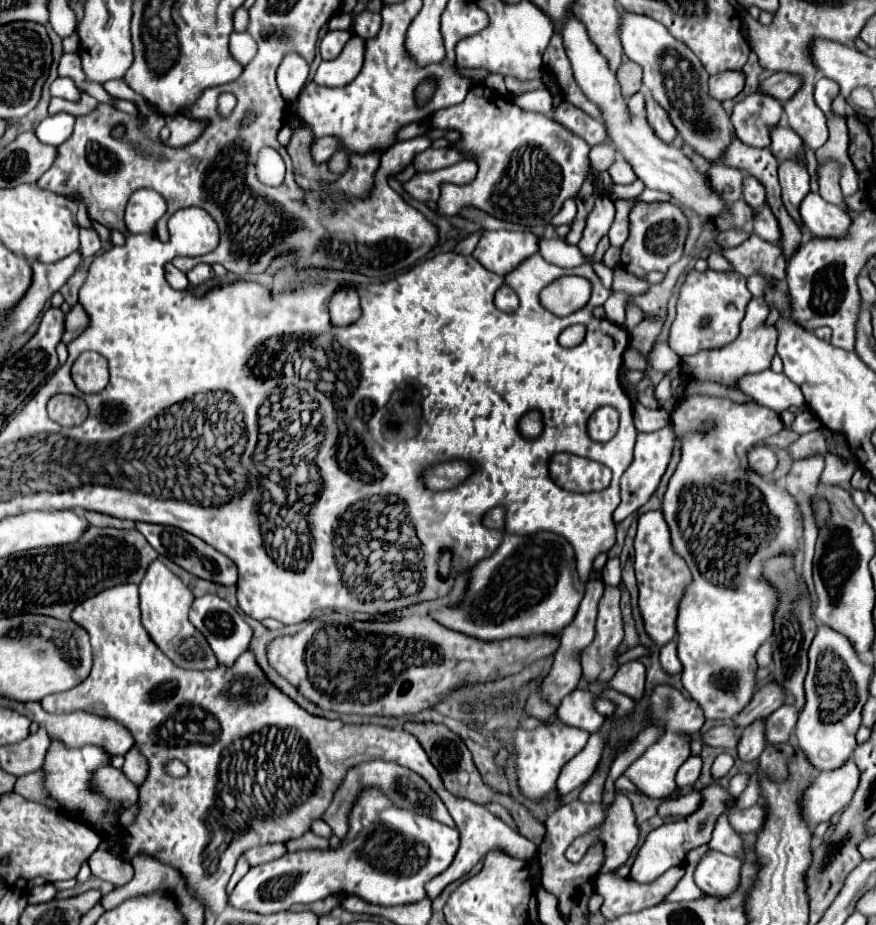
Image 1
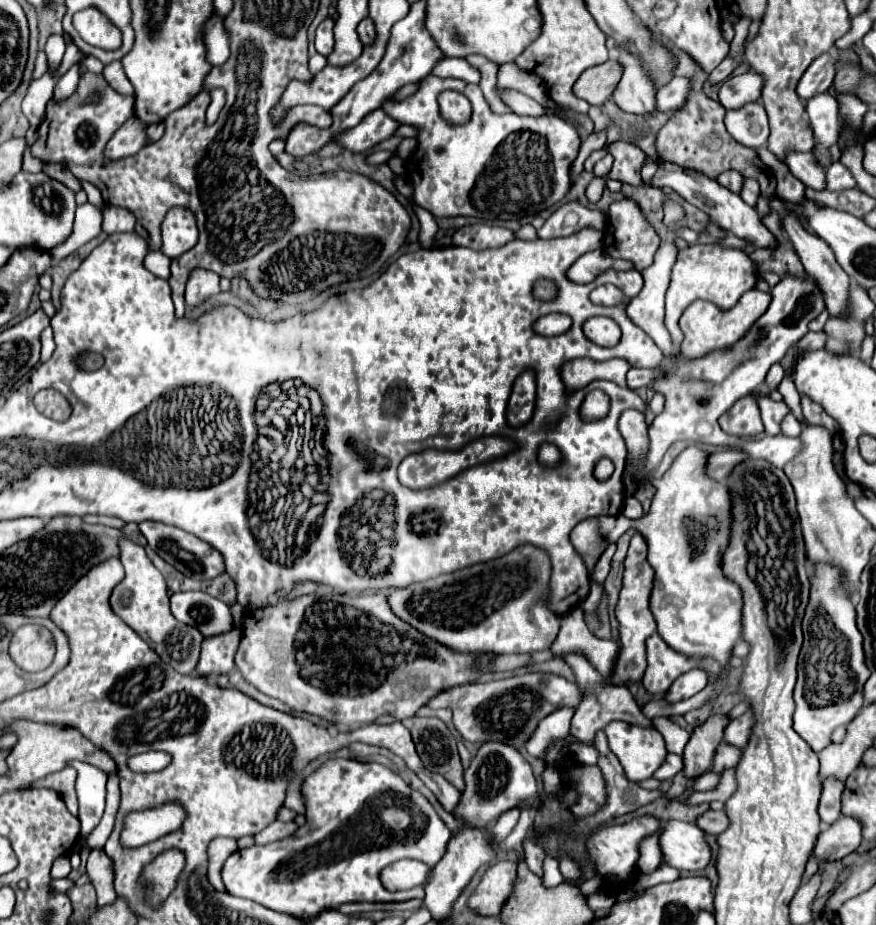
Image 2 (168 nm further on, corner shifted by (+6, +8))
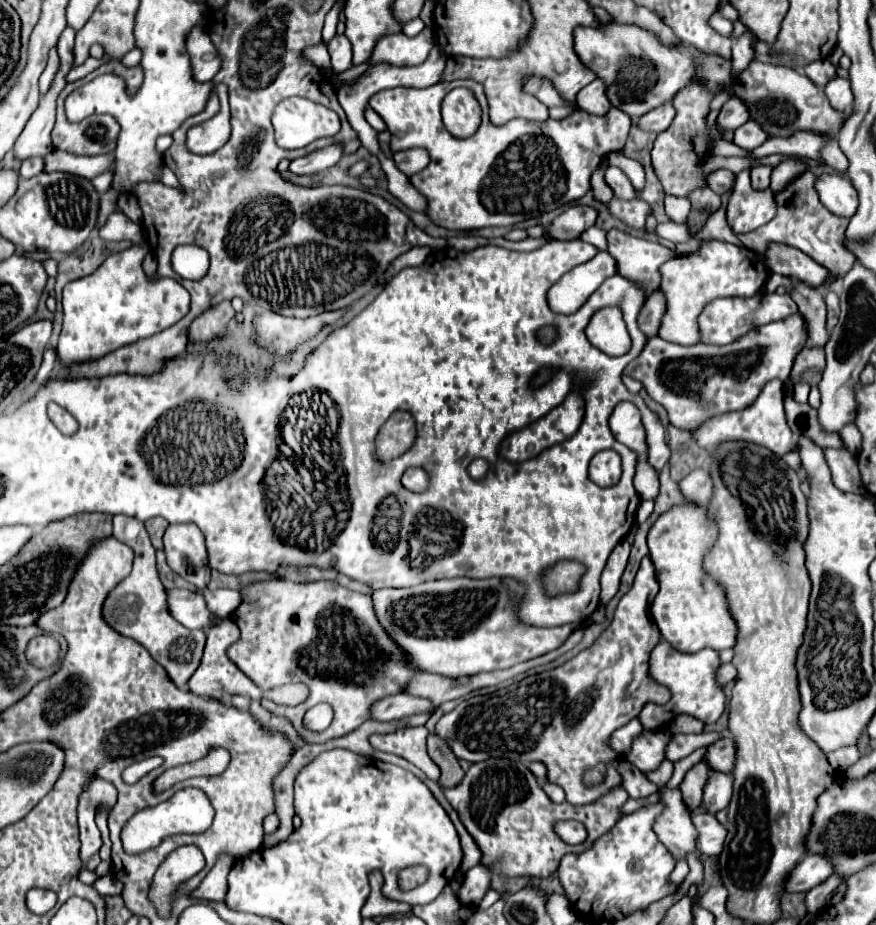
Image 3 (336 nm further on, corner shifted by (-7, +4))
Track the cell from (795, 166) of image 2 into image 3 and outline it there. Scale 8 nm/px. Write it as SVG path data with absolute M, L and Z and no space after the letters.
M822 174L818 176L816 190L820 194L822 204L842 218L852 218L852 214L858 210L858 198L856 188L852 182L848 182L846 176L834 176L834 174Z

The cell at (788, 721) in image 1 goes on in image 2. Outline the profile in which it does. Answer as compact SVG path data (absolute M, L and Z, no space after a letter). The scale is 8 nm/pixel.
M747 710L745 714L731 720L729 726L725 728L725 738L723 740L729 742L729 744L735 744L739 748L747 746L747 738L751 736L751 730L753 730L753 720L755 720L755 716L753 716L751 710Z

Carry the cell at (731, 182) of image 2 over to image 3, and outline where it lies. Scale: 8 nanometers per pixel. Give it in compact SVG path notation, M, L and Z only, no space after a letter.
M716 170L708 176L708 186L716 194L724 194L728 188L732 188L732 184L734 184L734 174L730 170Z

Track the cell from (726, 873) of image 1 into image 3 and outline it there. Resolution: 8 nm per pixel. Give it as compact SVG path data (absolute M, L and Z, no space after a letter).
M664 788L660 792L660 802L664 804L662 814L654 822L658 840L674 854L676 860L686 858L688 852L696 852L696 828L692 826L690 812L684 808L682 794L678 788Z

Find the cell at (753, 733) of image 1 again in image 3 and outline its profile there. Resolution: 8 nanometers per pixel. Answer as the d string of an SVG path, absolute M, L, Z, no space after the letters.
M710 772L708 782L704 786L704 808L708 814L718 814L724 810L730 802L732 796L732 776L730 774L720 774L720 772Z

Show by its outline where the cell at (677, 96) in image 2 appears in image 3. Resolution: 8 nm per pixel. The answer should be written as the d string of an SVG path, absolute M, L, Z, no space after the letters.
M664 104L664 106L660 106L656 110L650 110L648 114L640 116L636 120L636 126L640 126L644 132L656 132L656 134L660 134L660 132L664 132L670 126L670 122L674 118L674 112L676 110L674 110L672 104Z

